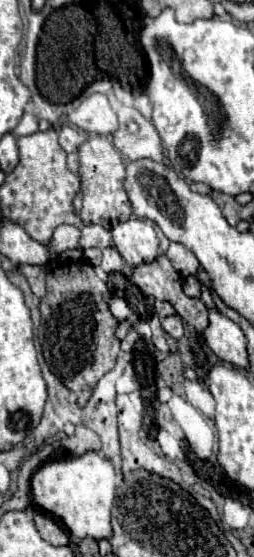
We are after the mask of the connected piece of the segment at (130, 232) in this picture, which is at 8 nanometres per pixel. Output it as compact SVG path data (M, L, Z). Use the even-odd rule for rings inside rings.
M131 218L113 226L111 230L113 246L127 262L129 268L137 268L139 264L147 264L159 256L159 240L145 220Z

